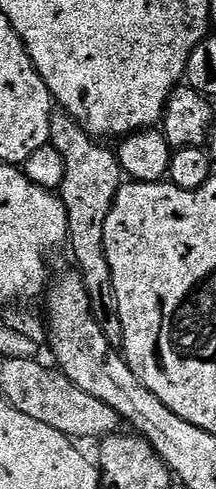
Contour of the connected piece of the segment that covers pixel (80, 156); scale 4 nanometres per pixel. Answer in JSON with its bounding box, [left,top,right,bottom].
[50,110,124,264]

